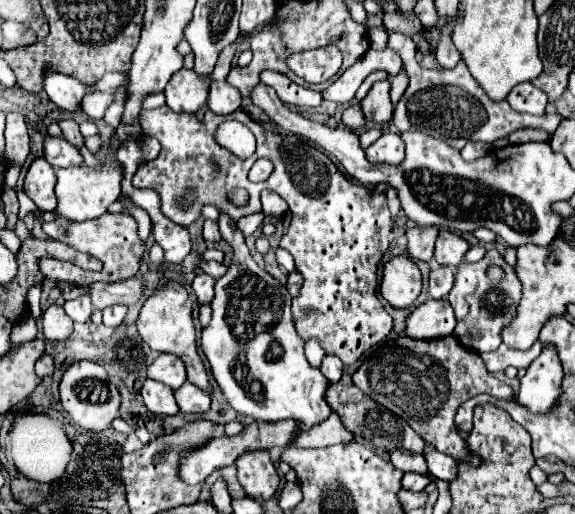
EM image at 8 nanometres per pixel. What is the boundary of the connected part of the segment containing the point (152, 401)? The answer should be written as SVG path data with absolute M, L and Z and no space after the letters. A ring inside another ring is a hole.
M146 380L144 386L142 386L142 398L144 398L146 408L154 414L164 414L164 416L178 414L178 404L174 400L174 390L168 388L162 382Z

